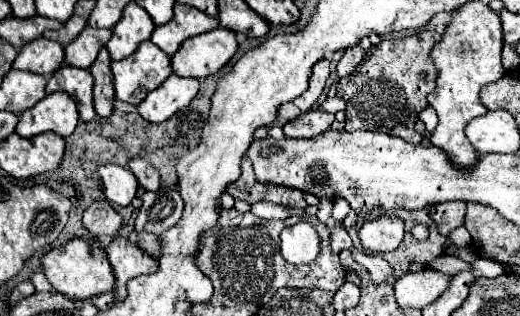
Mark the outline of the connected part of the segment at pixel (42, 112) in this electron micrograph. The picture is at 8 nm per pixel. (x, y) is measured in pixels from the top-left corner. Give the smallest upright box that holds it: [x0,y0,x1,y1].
[16,93,78,137]

